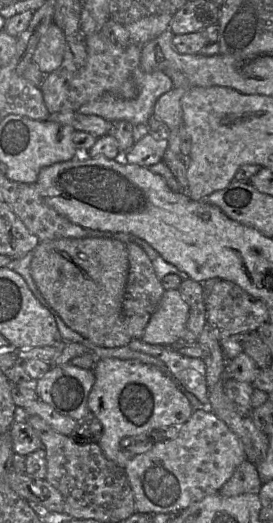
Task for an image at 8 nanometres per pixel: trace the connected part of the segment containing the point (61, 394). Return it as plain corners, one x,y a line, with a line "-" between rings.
69,364
52,365
49,371
34,381
34,388
41,401
62,415
81,422
91,416
88,397
94,382
92,369

